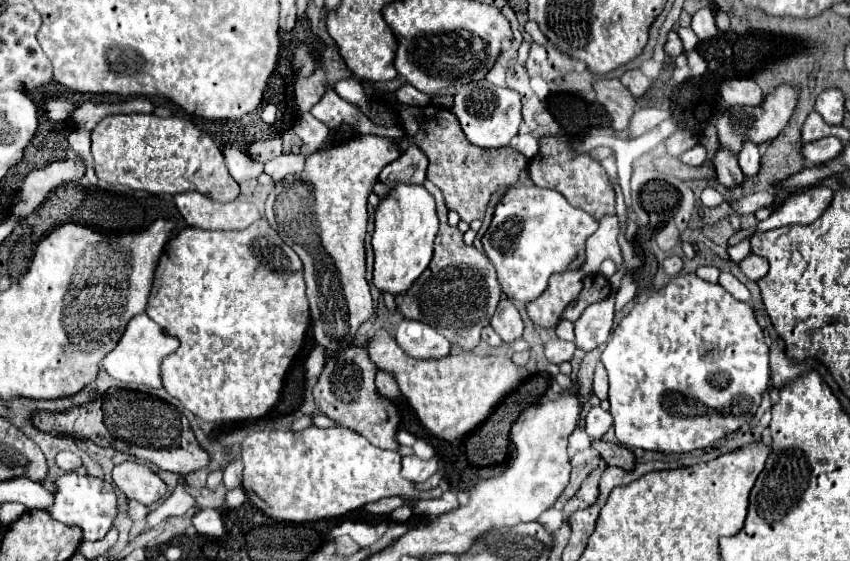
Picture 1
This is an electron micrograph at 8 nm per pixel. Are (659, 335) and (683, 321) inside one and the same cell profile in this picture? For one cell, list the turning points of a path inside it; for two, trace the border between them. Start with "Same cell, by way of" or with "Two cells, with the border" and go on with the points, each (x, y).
Same cell, by way of (665, 318)

